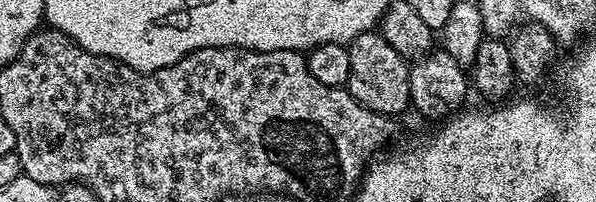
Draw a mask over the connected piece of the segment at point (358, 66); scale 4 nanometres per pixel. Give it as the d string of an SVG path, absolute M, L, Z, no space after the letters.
M371 31L349 42L350 74L346 80L350 94L364 107L393 118L411 108L410 65L399 51L382 37L381 32Z

